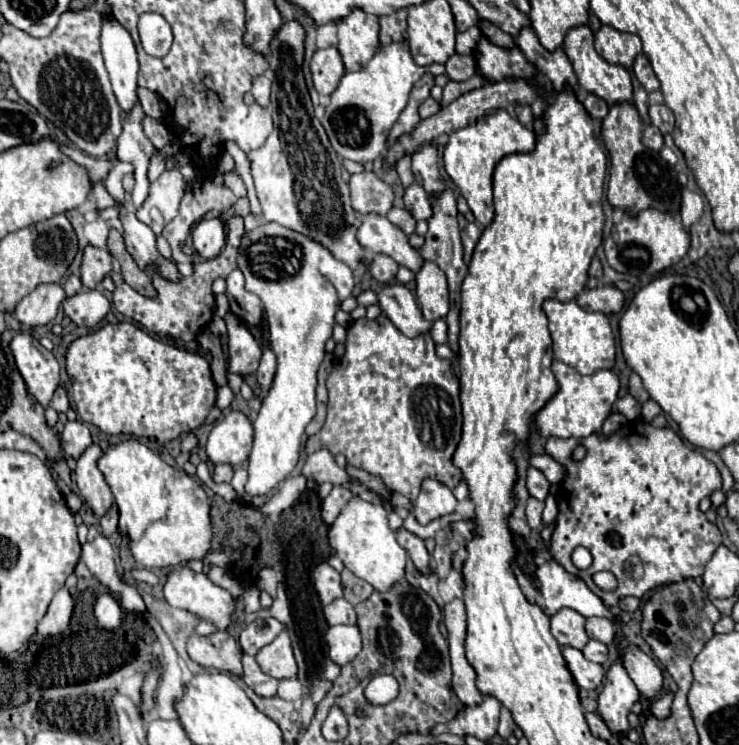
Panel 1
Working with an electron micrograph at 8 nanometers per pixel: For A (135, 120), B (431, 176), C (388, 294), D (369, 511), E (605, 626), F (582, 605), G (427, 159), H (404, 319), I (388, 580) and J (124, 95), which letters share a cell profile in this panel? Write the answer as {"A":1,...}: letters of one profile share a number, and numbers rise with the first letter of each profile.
{"A":1,"B":2,"C":3,"D":4,"E":5,"F":6,"G":2,"H":3,"I":4,"J":7}

